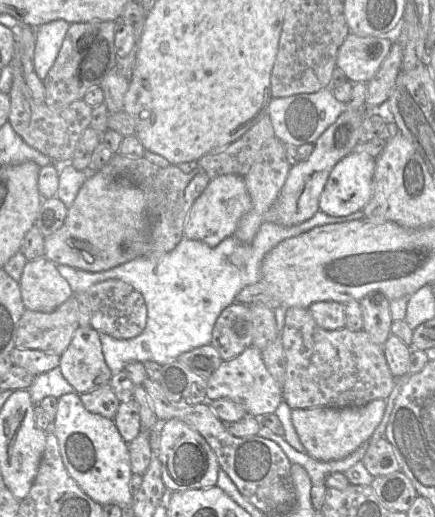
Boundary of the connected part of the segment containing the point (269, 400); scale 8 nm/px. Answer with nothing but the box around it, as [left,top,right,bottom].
[206,346,283,417]

